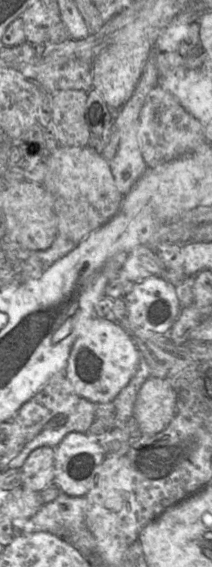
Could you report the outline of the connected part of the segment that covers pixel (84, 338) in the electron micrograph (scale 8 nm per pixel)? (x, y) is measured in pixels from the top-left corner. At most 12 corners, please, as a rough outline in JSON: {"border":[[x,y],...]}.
{"border":[[93,317],[64,374],[80,398],[116,398],[138,349],[122,326]]}

